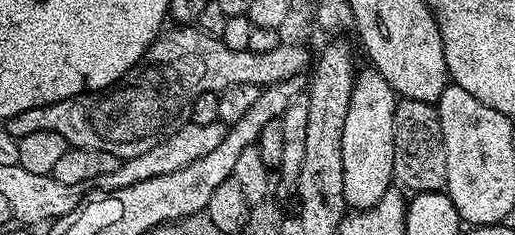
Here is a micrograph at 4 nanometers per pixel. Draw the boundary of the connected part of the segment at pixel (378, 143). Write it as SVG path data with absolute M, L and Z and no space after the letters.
M372 66L359 71L354 77L352 102L348 102L348 118L344 118L344 194L347 205L354 210L365 210L376 206L386 192L391 191L394 178L394 115L399 97L384 82L384 78Z

